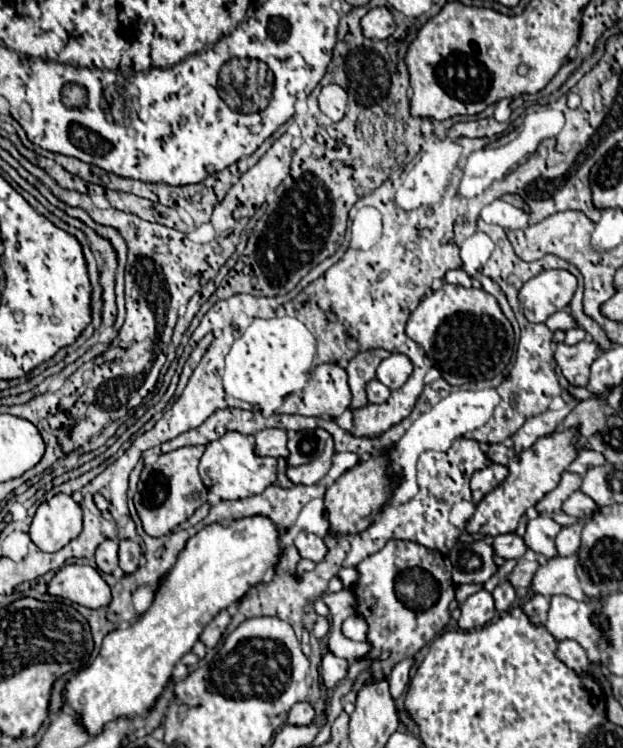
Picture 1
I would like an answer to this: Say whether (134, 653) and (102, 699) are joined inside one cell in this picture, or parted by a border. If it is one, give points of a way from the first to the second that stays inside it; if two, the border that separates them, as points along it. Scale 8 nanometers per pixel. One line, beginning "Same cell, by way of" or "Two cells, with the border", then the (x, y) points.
Same cell, by way of (116, 674)

